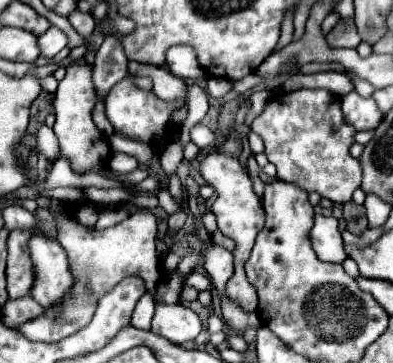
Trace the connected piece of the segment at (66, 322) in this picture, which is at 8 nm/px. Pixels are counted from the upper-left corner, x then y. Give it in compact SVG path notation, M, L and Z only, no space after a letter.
M67 207L61 215L53 215L57 219L57 229L59 229L59 243L67 251L73 275L75 275L75 297L69 297L65 301L55 303L49 307L41 317L23 323L19 331L29 339L29 341L45 341L45 343L57 343L85 325L89 325L97 299L109 291L115 283L119 283L123 277L129 275L139 275L145 279L147 289L155 293L155 287L161 279L161 263L155 253L155 235L157 235L157 219L153 213L140 210L132 214L115 226L107 227L103 231L83 227L77 223L73 217L71 209Z

